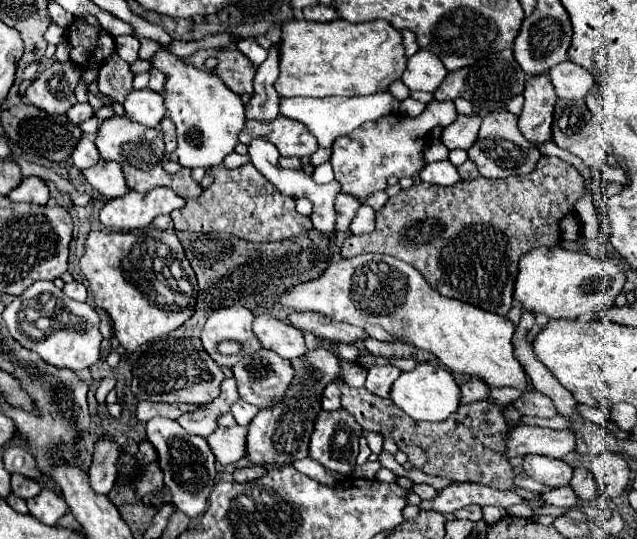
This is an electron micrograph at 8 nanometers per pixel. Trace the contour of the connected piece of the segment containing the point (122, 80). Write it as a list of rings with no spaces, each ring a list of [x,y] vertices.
[[[113,55],[99,69],[99,91],[113,97],[117,103],[123,103],[125,95],[133,91],[133,77],[129,63],[119,55]]]

